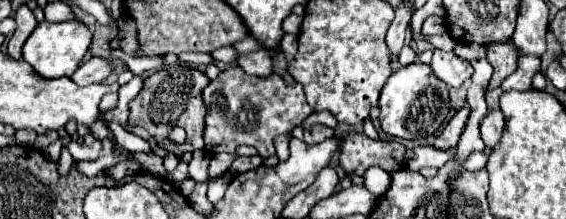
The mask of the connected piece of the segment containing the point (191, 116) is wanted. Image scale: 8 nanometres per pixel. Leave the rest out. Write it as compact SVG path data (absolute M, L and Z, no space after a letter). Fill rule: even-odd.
M166 66L160 72L150 74L144 80L144 88L140 94L128 104L128 124L130 126L142 126L148 130L148 134L158 142L160 148L166 152L174 154L176 158L182 158L186 152L196 152L204 148L202 140L202 128L204 128L204 116L206 116L206 106L202 104L202 88L206 88L210 80L206 78L204 72L198 72L194 68L186 66ZM174 126L182 126L188 134L184 144L172 144L166 136Z

